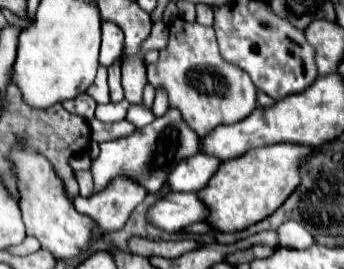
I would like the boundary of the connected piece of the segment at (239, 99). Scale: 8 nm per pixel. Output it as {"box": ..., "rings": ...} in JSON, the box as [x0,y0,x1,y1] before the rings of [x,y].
{"box":[148,19,256,141],"rings":[[[176,19],[170,29],[176,29],[170,35],[170,43],[160,51],[156,63],[148,65],[148,83],[168,93],[168,107],[180,111],[200,141],[218,125],[232,125],[248,117],[256,107],[256,87],[248,75],[220,57],[214,29],[182,19]]]}

